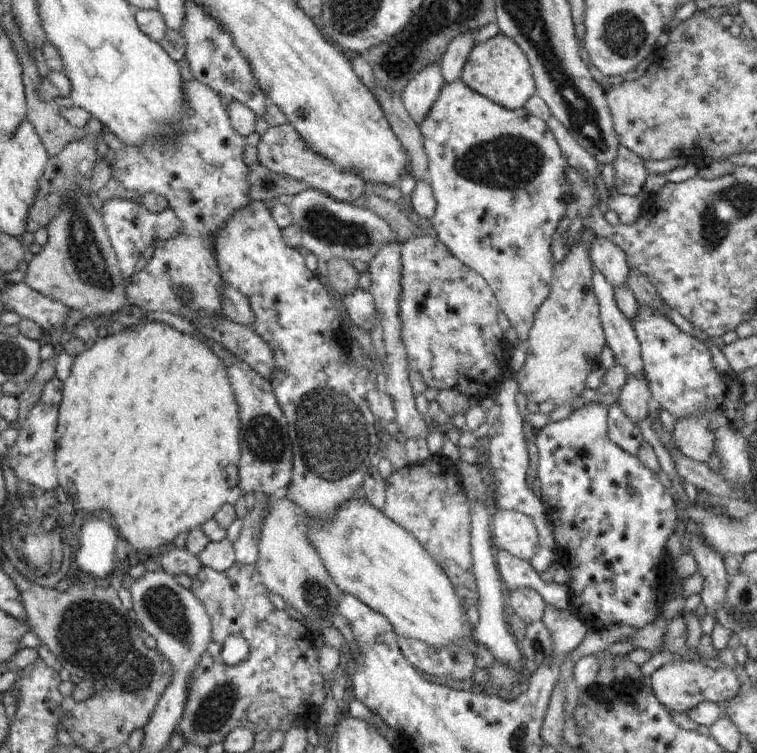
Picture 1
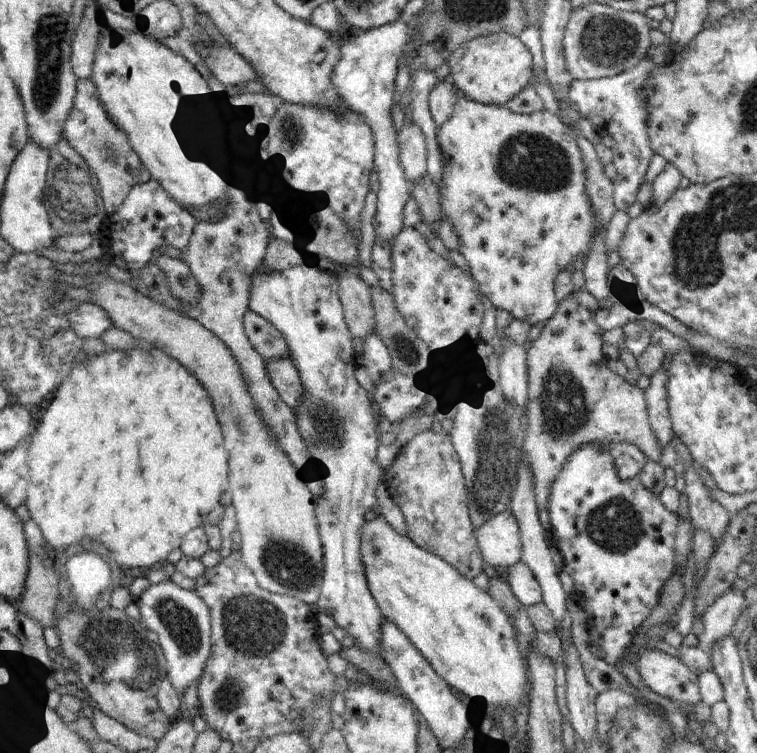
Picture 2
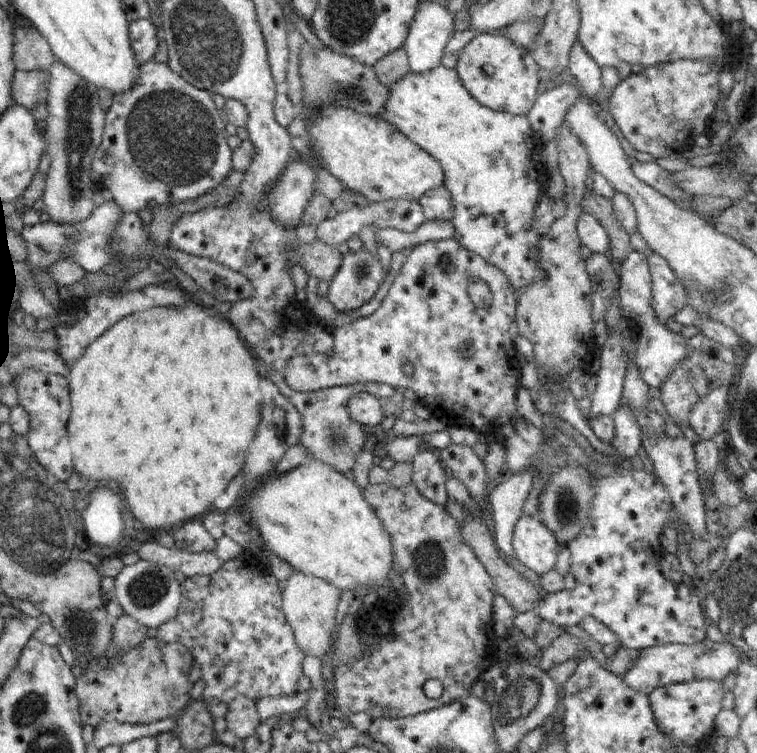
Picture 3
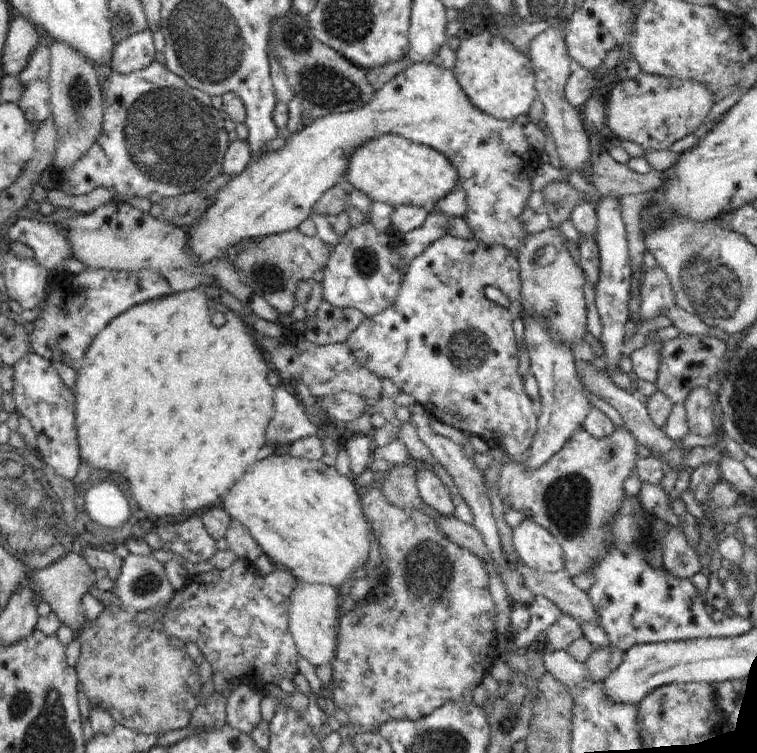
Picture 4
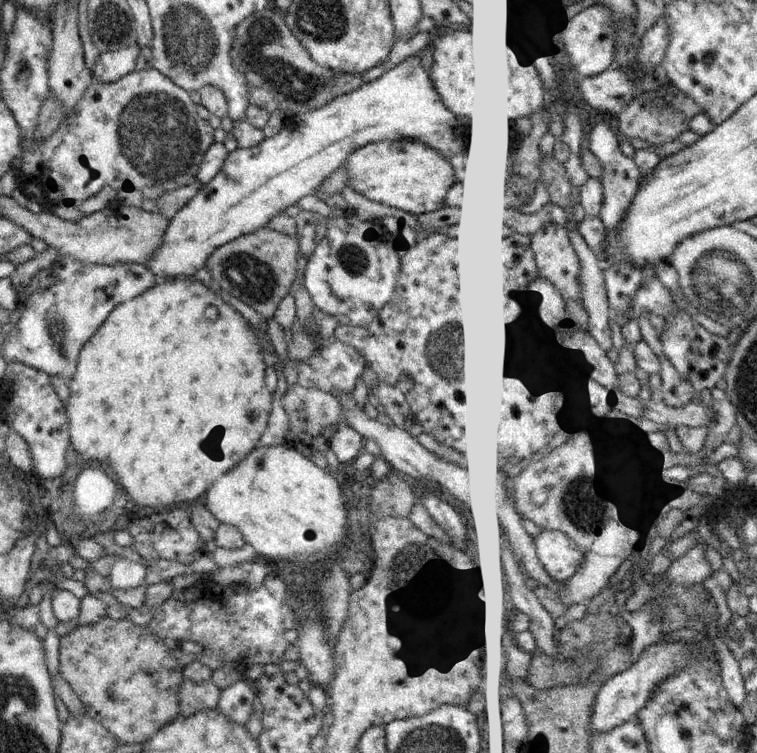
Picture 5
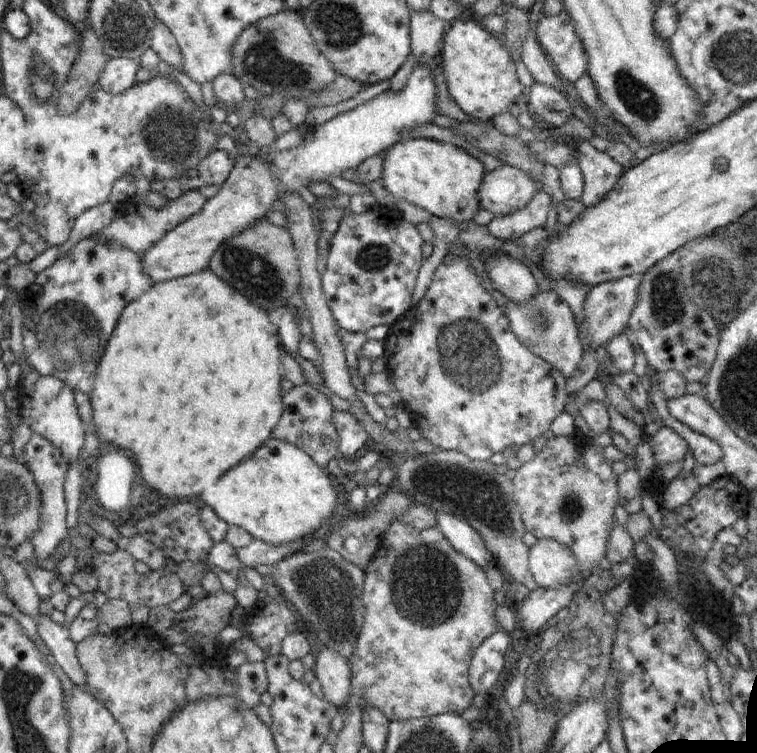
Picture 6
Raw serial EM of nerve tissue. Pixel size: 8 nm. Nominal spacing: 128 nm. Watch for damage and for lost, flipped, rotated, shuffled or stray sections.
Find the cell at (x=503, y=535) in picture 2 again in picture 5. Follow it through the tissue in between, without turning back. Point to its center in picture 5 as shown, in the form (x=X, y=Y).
(x=558, y=554)

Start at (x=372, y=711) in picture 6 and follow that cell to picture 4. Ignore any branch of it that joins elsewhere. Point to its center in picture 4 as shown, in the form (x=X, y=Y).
(x=376, y=749)

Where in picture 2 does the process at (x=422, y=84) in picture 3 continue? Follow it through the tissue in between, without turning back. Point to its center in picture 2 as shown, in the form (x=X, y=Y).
(x=513, y=186)

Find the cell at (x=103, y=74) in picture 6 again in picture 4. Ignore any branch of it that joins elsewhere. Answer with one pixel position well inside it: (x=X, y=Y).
(x=137, y=53)

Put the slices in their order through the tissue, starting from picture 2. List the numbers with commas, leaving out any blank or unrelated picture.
2, 1, 3, 4, 5, 6

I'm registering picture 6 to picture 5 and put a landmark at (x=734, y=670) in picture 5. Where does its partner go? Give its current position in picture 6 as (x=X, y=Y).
(x=715, y=670)

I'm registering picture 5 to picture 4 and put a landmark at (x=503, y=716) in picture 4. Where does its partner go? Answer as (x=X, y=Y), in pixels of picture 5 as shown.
(x=509, y=716)

